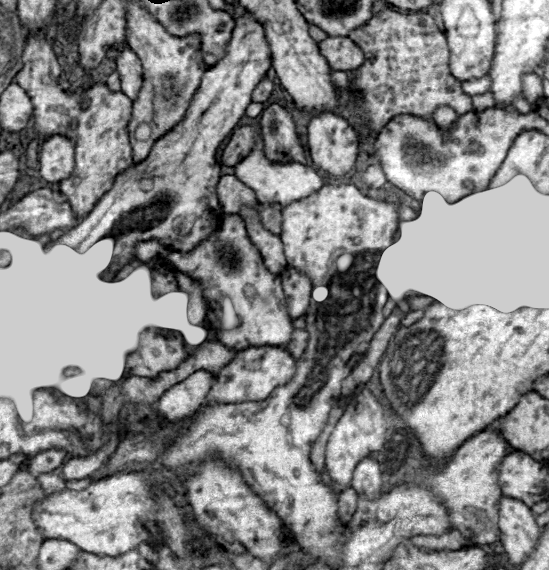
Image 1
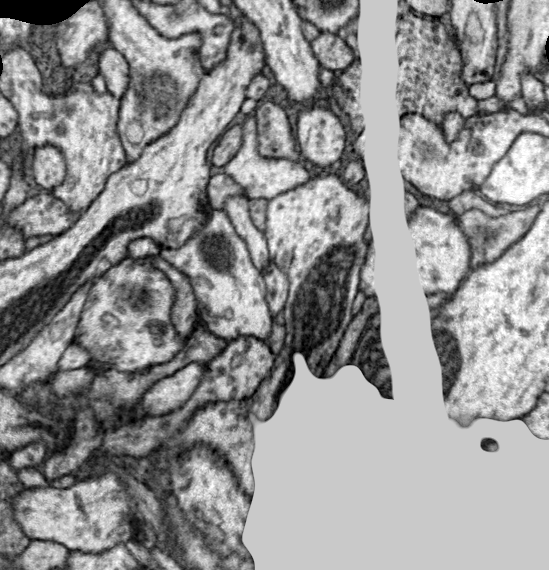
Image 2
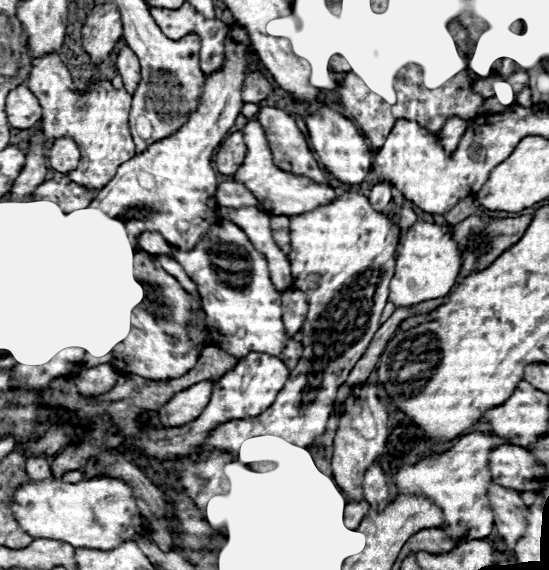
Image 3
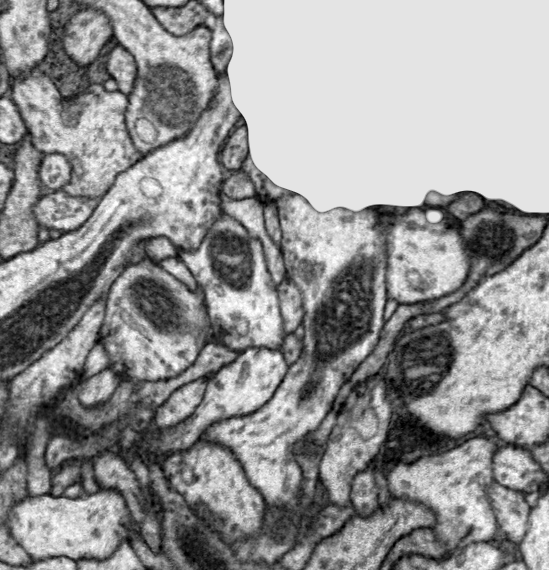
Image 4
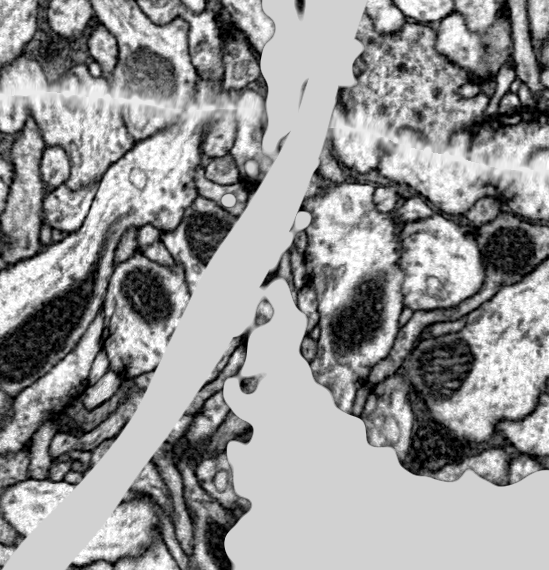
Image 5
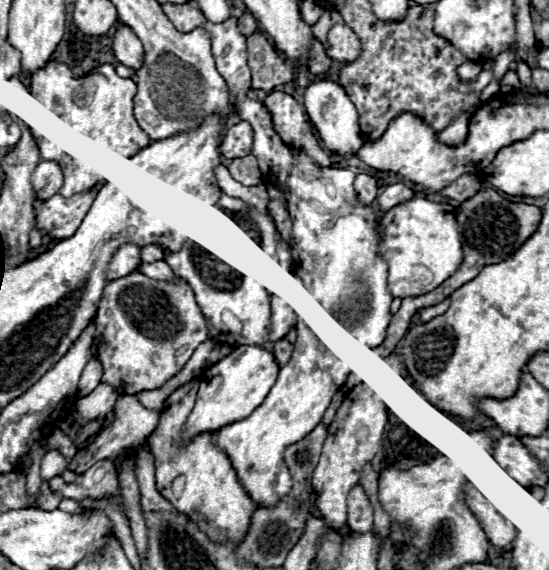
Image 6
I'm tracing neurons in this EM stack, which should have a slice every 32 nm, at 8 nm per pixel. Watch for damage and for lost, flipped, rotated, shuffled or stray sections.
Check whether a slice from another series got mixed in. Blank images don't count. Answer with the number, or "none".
none

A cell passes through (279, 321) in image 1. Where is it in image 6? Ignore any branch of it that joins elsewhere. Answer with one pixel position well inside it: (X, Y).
(224, 269)

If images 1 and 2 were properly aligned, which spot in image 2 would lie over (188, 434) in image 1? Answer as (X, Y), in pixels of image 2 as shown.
(176, 431)

